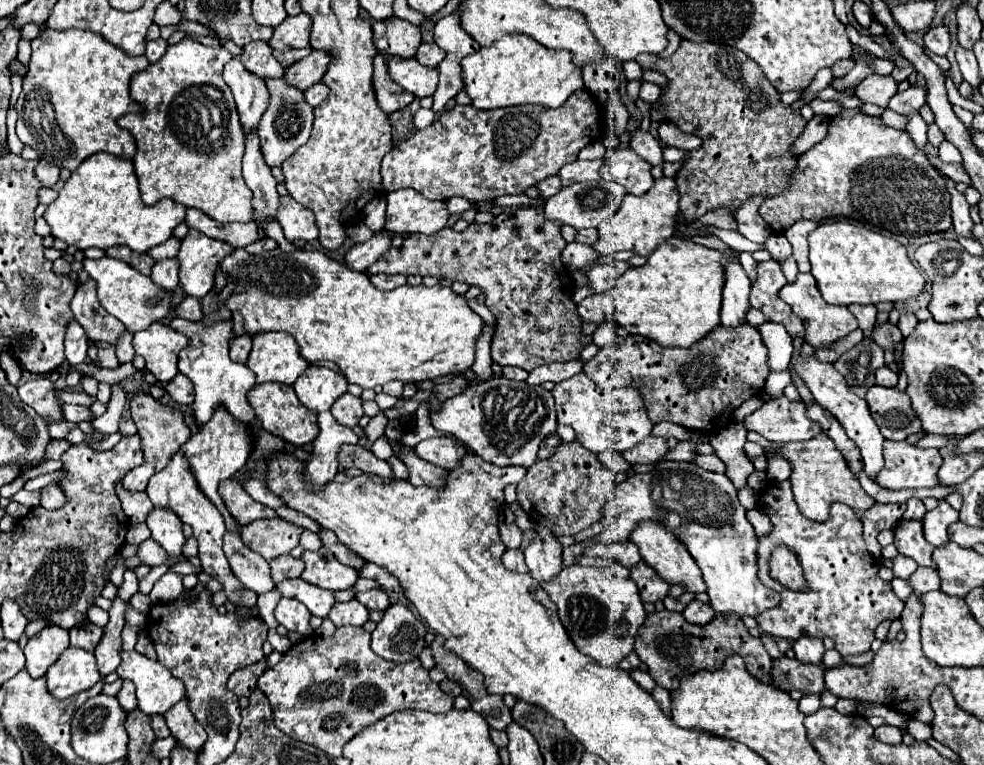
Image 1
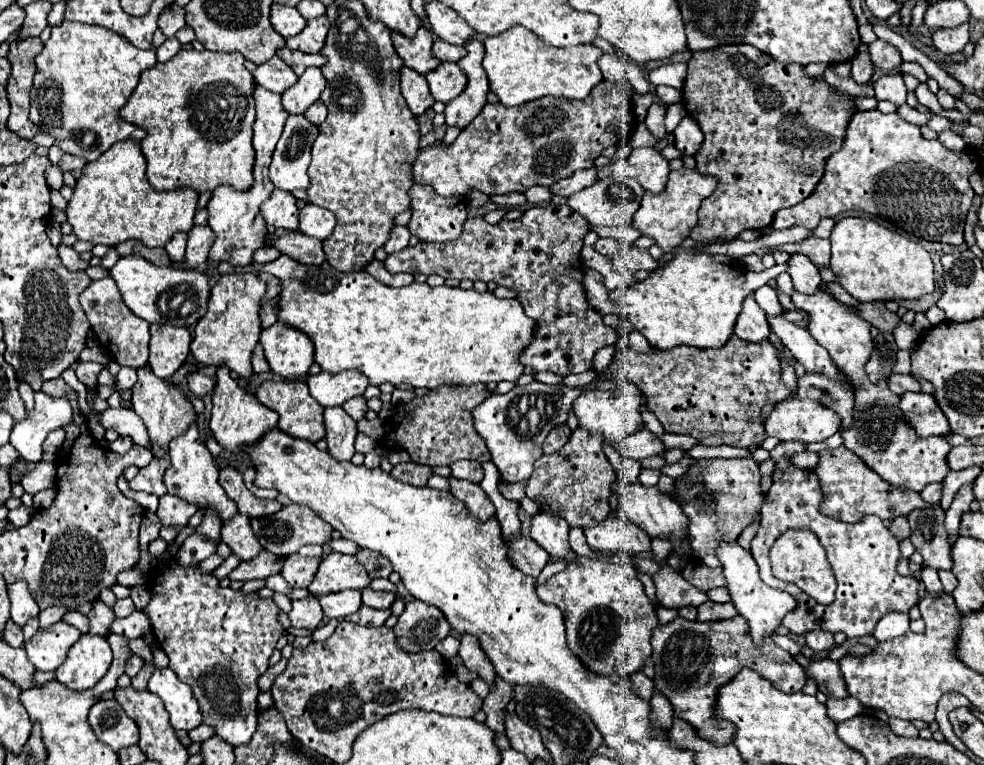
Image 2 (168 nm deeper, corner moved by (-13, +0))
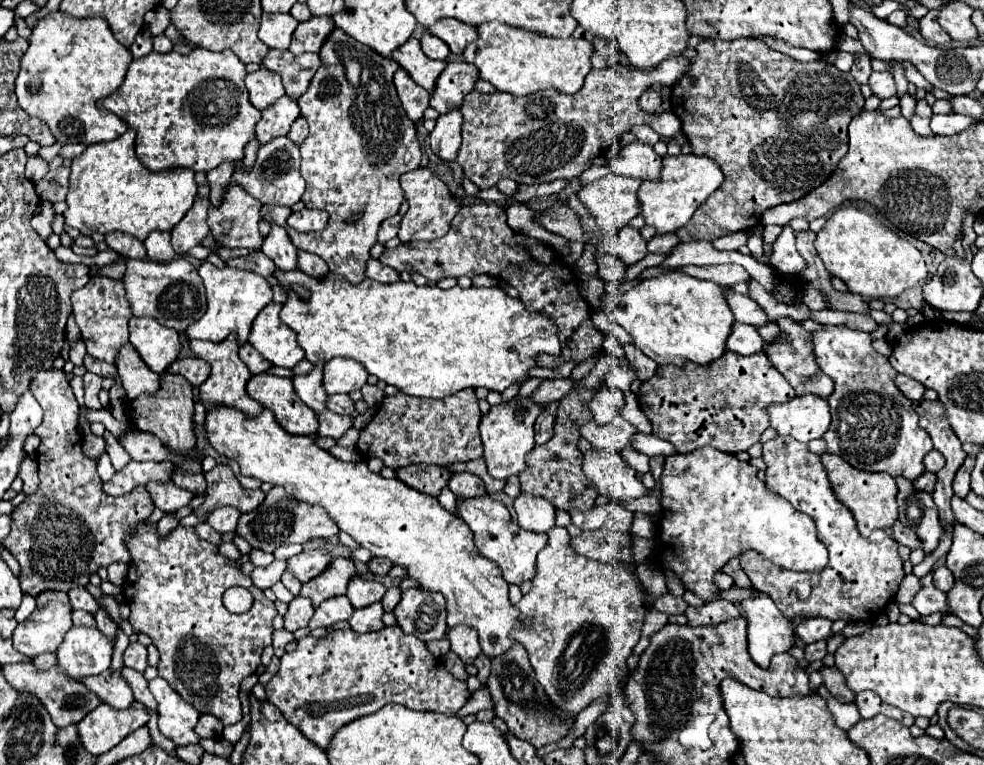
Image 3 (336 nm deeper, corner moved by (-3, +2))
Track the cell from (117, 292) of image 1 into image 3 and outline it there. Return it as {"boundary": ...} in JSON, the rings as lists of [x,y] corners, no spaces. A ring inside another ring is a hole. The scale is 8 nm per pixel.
{"boundary":[[[128,259],[122,277],[126,299],[136,317],[154,317],[164,327],[174,327],[182,333],[188,325],[198,321],[206,311],[206,295],[196,267],[186,259],[156,263],[150,259]]]}

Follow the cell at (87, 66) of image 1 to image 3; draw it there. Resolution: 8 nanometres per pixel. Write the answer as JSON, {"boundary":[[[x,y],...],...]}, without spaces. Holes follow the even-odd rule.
{"boundary":[[[60,11],[50,13],[44,19],[40,19],[38,25],[34,27],[34,31],[30,35],[30,47],[22,57],[22,69],[16,77],[18,105],[30,117],[38,117],[38,119],[46,121],[52,135],[56,137],[56,143],[60,143],[60,145],[66,145],[66,143],[94,145],[94,143],[116,139],[122,133],[126,133],[128,125],[114,113],[108,113],[108,111],[100,113],[96,103],[120,89],[130,61],[132,61],[132,53],[120,41],[116,41],[116,37],[112,35],[112,31],[104,19],[100,19],[100,17],[76,19],[76,17],[68,17]]]}

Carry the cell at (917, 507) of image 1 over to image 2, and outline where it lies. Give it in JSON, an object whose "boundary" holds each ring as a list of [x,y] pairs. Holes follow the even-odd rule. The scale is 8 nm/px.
{"boundary":[[[930,483],[930,485],[926,485],[926,487],[920,491],[920,497],[922,497],[926,503],[930,503],[930,505],[940,503],[940,499],[942,499],[942,483]]]}

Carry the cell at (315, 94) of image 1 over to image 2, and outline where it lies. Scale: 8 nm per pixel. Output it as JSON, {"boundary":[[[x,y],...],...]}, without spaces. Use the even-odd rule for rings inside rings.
{"boundary":[[[316,101],[312,107],[308,107],[308,111],[304,113],[304,117],[312,123],[312,125],[320,125],[326,119],[326,107],[322,101]]]}

